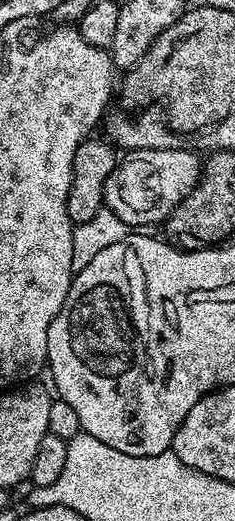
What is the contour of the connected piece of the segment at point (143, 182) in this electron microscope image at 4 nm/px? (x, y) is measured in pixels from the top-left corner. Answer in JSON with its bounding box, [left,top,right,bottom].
[104,146,204,230]

